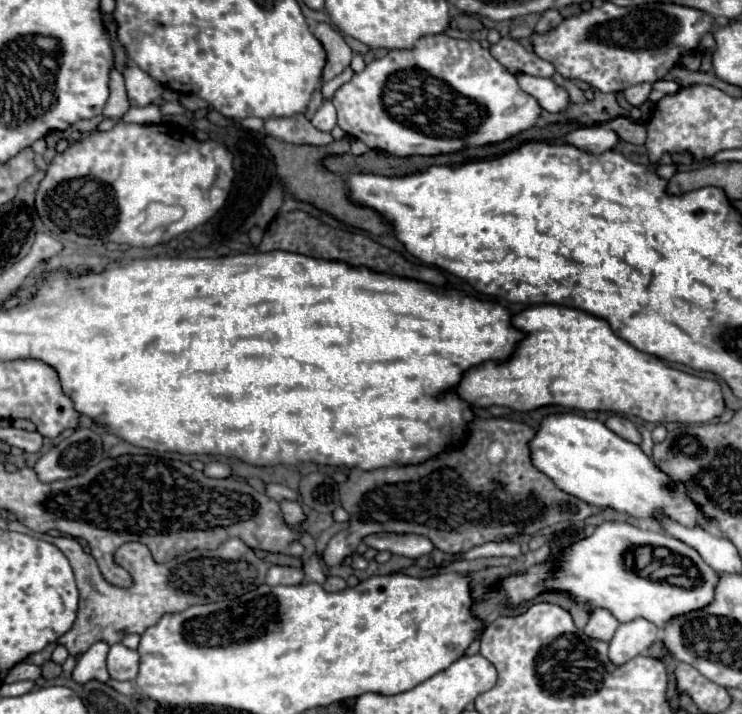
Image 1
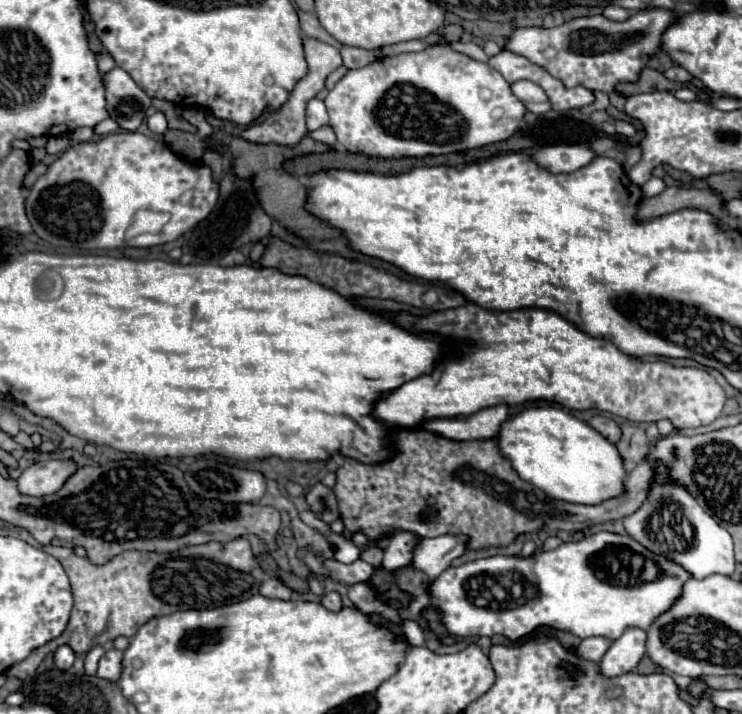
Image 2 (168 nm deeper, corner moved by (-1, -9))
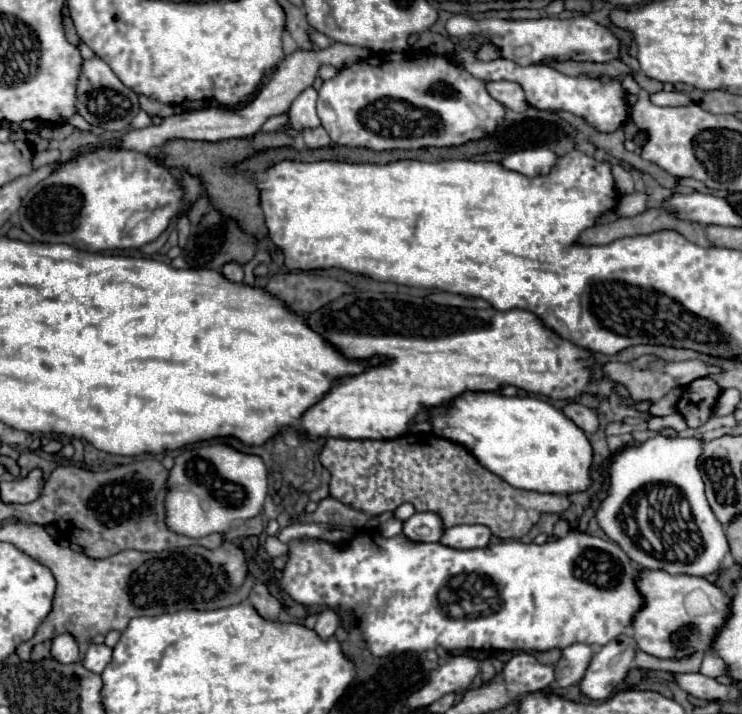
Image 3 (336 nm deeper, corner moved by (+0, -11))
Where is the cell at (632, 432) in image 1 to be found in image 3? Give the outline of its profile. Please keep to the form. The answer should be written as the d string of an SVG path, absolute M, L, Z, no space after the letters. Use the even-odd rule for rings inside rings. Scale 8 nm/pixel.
M576 402L568 404L568 406L564 408L564 414L566 414L572 422L576 422L586 434L596 434L598 428L600 428L600 422L598 422L596 412L590 410L590 408L586 408L586 406L582 406L582 404L576 404Z

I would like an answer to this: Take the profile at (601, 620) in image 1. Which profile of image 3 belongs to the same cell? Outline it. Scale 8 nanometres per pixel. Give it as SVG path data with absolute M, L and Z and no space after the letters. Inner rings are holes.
M572 644L562 650L562 658L556 664L556 682L560 688L568 688L584 678L584 672L594 652L586 644Z

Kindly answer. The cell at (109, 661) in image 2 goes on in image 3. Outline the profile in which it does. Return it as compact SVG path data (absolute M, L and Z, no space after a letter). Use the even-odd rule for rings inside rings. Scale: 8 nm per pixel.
M90 644L88 652L86 652L86 658L84 658L84 666L90 670L90 672L96 672L96 674L102 674L104 668L110 664L112 660L112 650L106 646L106 644Z

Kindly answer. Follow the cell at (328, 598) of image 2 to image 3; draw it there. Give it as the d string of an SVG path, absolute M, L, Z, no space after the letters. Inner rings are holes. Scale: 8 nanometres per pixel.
M324 608L318 616L318 622L314 626L314 630L322 636L322 638L330 638L338 628L338 614L332 608Z

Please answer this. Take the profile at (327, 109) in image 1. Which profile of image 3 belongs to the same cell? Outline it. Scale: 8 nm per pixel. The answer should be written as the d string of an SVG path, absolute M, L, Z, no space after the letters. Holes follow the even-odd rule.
M306 88L292 104L288 116L290 126L294 128L316 128L320 126L320 118L316 114L316 98L318 92L314 88Z

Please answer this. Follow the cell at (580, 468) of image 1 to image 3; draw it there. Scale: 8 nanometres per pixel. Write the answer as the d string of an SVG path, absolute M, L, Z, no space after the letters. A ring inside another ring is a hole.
M464 392L454 406L430 410L438 436L464 444L490 472L508 484L544 494L572 494L590 488L594 448L582 428L550 402L534 396L504 398L494 392Z

